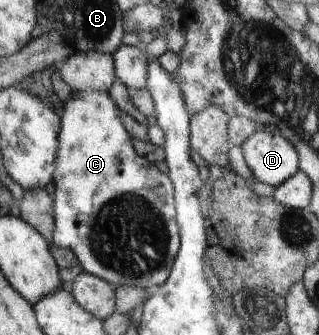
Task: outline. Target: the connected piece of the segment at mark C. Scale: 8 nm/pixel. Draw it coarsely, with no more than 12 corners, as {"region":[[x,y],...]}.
{"region":[[109,93],[59,110],[52,240],[151,293],[178,251],[172,180]]}

